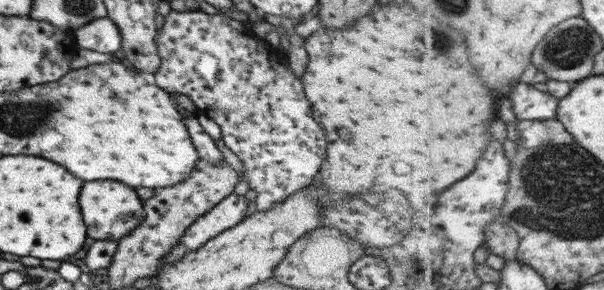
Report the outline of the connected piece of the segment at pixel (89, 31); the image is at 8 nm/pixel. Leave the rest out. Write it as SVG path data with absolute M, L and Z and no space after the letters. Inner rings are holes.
M107 17L94 19L72 32L77 47L113 54L122 46L121 32Z

